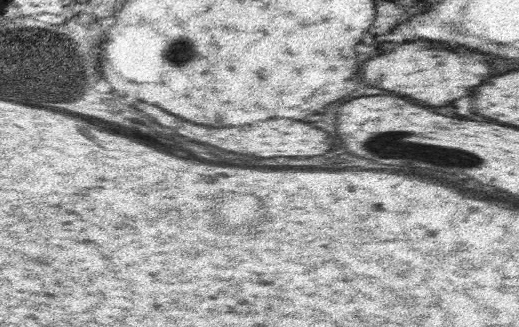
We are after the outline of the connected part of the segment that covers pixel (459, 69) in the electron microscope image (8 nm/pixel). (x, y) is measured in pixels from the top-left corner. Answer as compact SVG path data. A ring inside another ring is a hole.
M403 43L391 47L391 53L373 57L367 63L363 63L361 71L365 83L377 83L381 89L413 97L417 101L423 101L425 105L441 107L459 97L471 95L473 87L477 87L489 73L489 65L485 61L479 61L473 53L435 49L423 43Z

